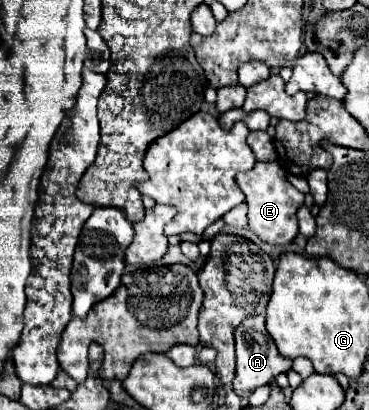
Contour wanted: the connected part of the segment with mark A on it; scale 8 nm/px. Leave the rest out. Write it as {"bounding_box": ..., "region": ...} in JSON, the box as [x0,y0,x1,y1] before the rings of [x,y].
{"bounding_box":[233,315,291,391],"region":[[[253,315],[241,321],[235,331],[235,349],[237,349],[237,375],[233,379],[233,389],[235,391],[255,391],[257,387],[271,383],[275,375],[287,373],[291,369],[291,359],[285,359],[279,355],[271,335],[265,329],[265,317],[263,315]]]}

